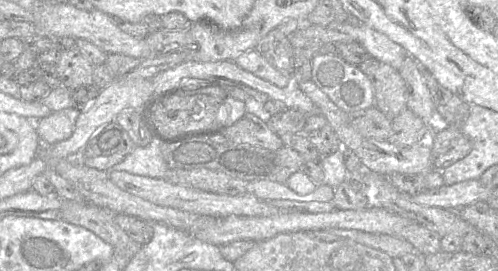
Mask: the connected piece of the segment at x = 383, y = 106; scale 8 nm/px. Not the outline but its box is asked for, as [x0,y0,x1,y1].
[358,57,407,119]

